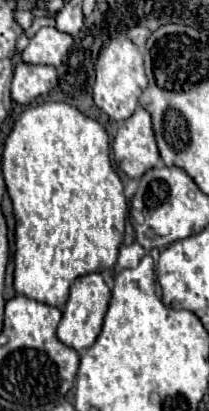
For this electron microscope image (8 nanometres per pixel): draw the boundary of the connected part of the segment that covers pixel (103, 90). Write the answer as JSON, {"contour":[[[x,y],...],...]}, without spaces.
{"contour":[[[125,33],[113,36],[104,50],[100,51],[99,60],[95,64],[95,86],[93,86],[93,100],[95,104],[113,120],[123,122],[135,112],[139,94],[147,88],[147,77],[143,72],[143,56],[135,44]]]}

